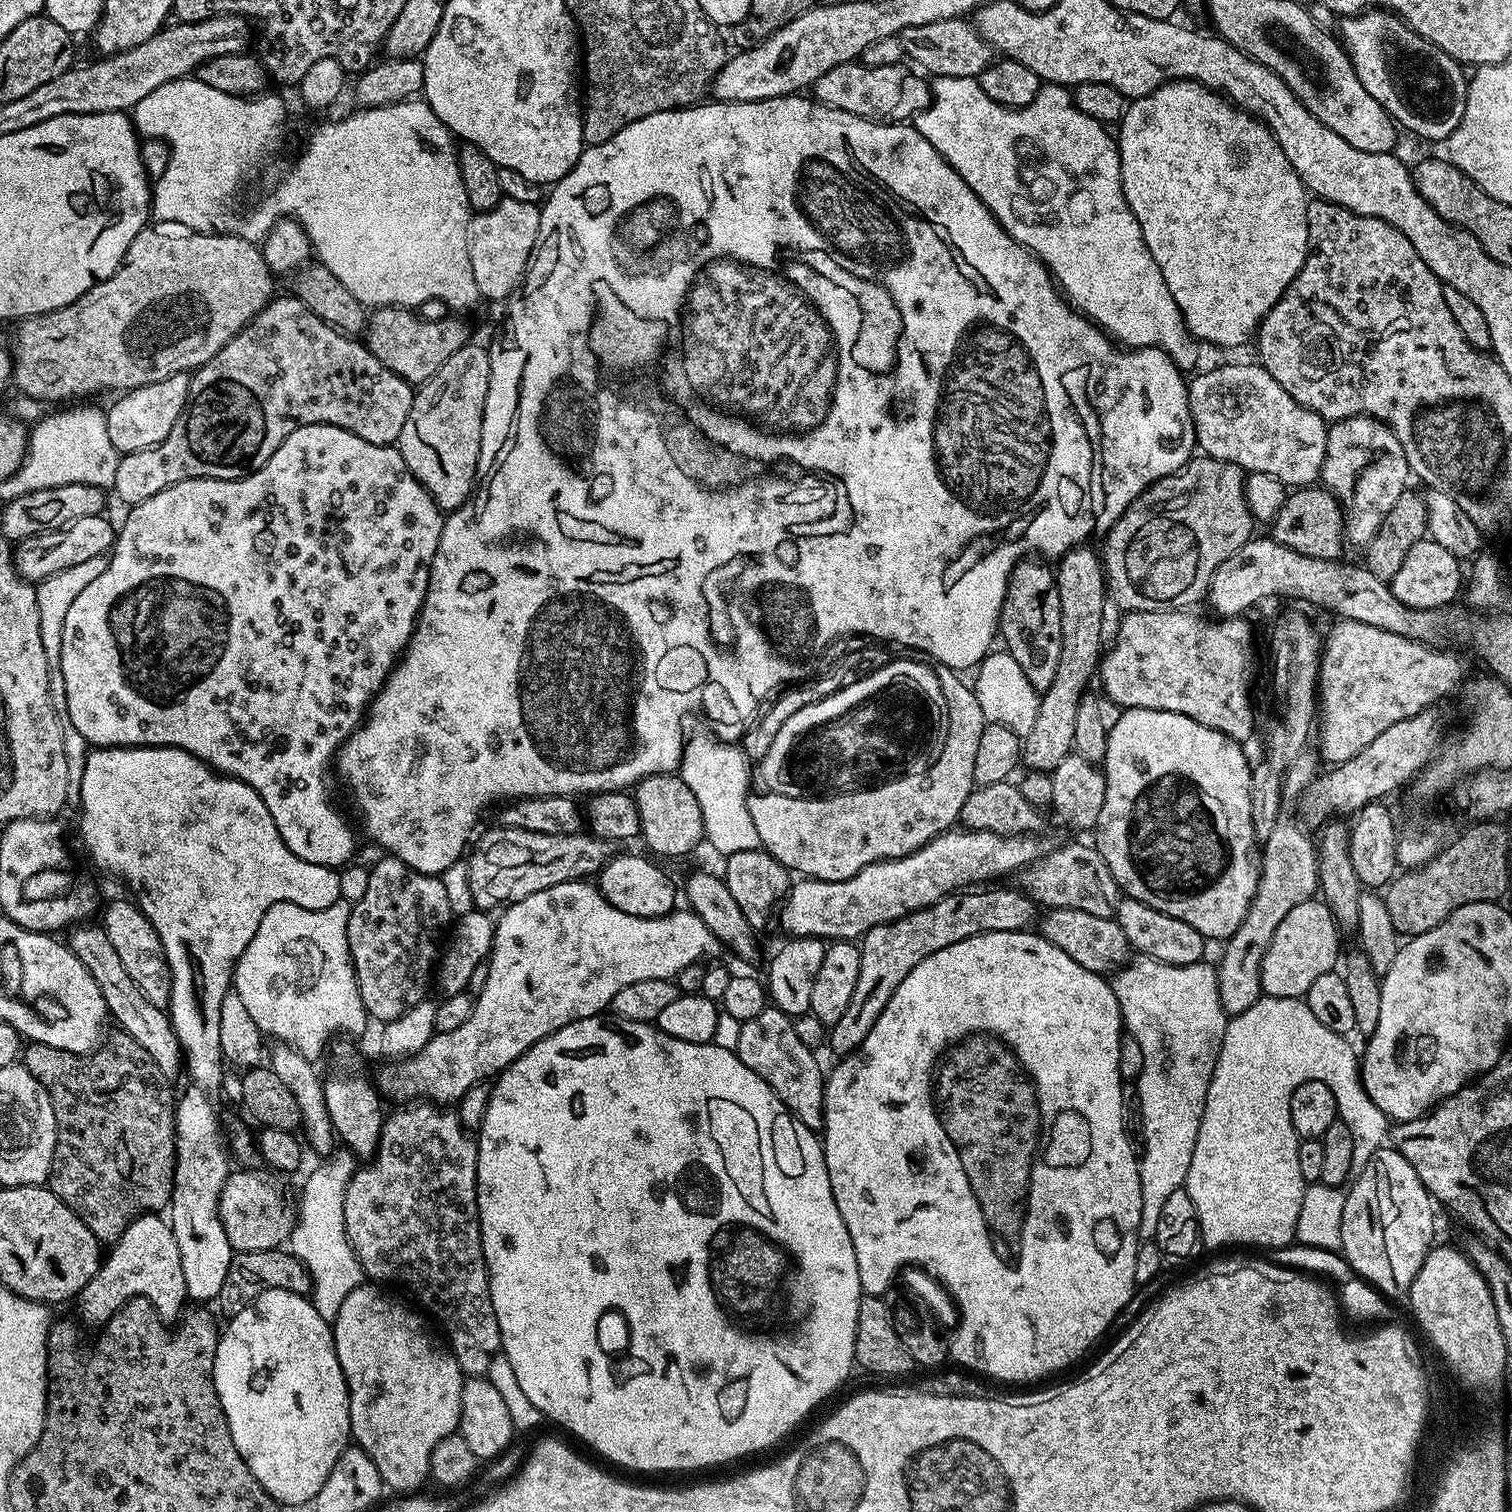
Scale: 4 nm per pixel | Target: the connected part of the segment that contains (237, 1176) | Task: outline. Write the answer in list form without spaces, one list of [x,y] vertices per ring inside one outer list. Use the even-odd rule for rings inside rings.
[[[271,1170],[264,1172],[229,1171],[220,1195],[220,1221],[233,1253],[270,1250],[287,1245],[294,1223],[293,1205],[288,1205],[284,1184]]]

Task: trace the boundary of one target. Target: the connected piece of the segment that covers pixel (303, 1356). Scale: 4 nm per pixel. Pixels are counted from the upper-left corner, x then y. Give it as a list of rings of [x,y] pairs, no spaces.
[[[266,1290],[261,1296],[256,1297],[254,1303],[243,1308],[238,1315],[231,1317],[227,1321],[228,1329],[225,1327],[220,1333],[220,1341],[218,1342],[218,1350],[214,1358],[214,1386],[218,1390],[218,1398],[222,1402],[222,1410],[226,1414],[226,1422],[230,1426],[230,1438],[234,1438],[234,1446],[238,1446],[238,1454],[242,1454],[242,1458],[246,1462],[246,1466],[250,1466],[250,1474],[254,1474],[254,1478],[258,1478],[258,1482],[262,1482],[262,1486],[274,1497],[281,1506],[288,1504],[304,1504],[307,1505],[314,1498],[314,1494],[318,1494],[318,1490],[322,1490],[322,1482],[326,1482],[326,1478],[330,1474],[330,1470],[334,1470],[334,1462],[338,1462],[338,1458],[344,1453],[345,1448],[349,1447],[350,1437],[352,1435],[352,1427],[350,1426],[350,1402],[348,1401],[348,1387],[344,1381],[344,1372],[340,1368],[338,1362],[338,1354],[336,1346],[332,1343],[332,1324],[322,1318],[322,1314],[318,1314],[318,1310],[314,1310],[311,1299],[308,1296],[299,1296],[290,1290]]]

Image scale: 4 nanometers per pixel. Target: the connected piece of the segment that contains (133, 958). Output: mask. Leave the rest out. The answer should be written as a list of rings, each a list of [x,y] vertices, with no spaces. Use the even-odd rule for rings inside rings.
[[[131,899],[112,900],[104,908],[104,920],[102,927],[106,930],[106,938],[110,938],[114,951],[122,958],[122,966],[134,978],[134,983],[154,1006],[162,1009],[168,1008],[168,999],[172,993],[172,975],[168,964],[164,961],[164,953],[160,950],[160,939],[150,926],[150,922],[141,914],[139,908]]]

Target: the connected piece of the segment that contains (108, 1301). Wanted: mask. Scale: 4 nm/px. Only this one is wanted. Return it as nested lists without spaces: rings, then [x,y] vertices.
[[[158,1215],[134,1217],[111,1245],[112,1253],[109,1256],[107,1253],[100,1269],[76,1296],[74,1305],[80,1311],[79,1319],[85,1325],[103,1326],[123,1304],[135,1300],[137,1296],[146,1297],[165,1321],[175,1321],[183,1313],[188,1291],[186,1278],[182,1278],[182,1254],[178,1254],[178,1242],[172,1233],[171,1223]]]

